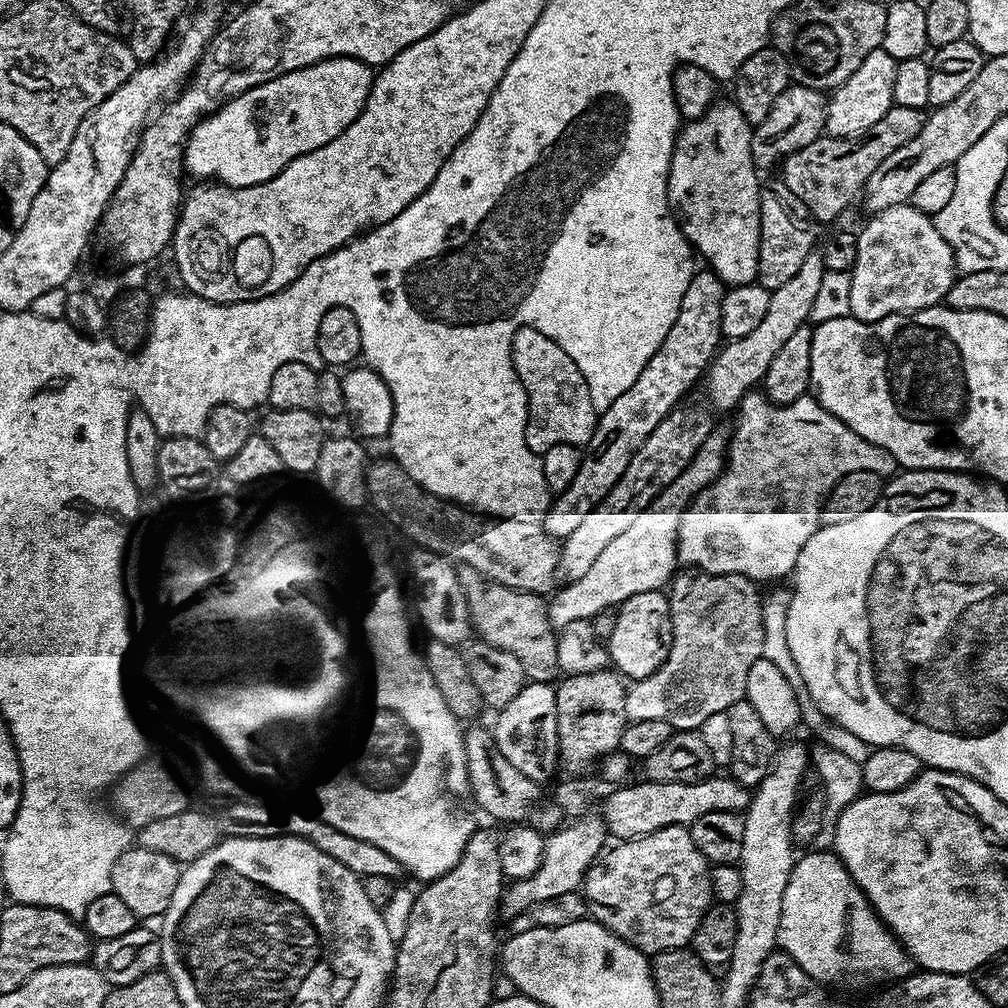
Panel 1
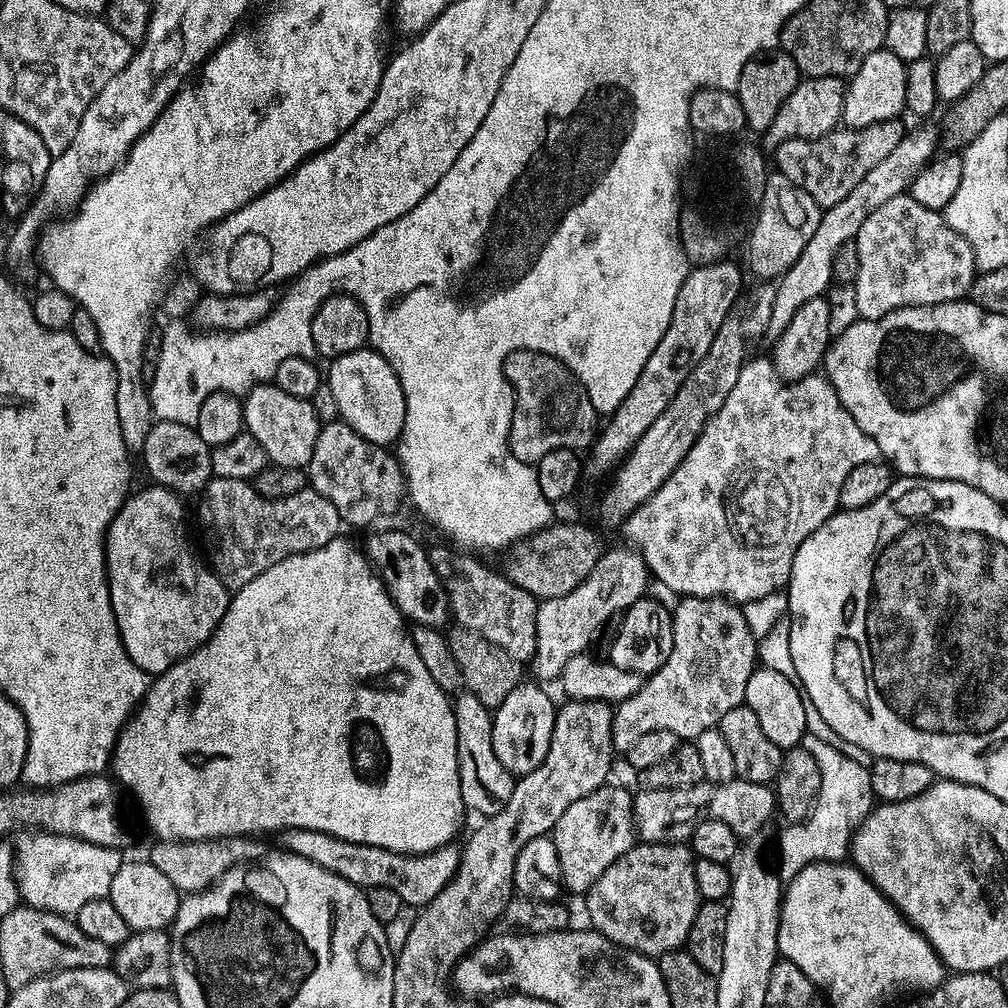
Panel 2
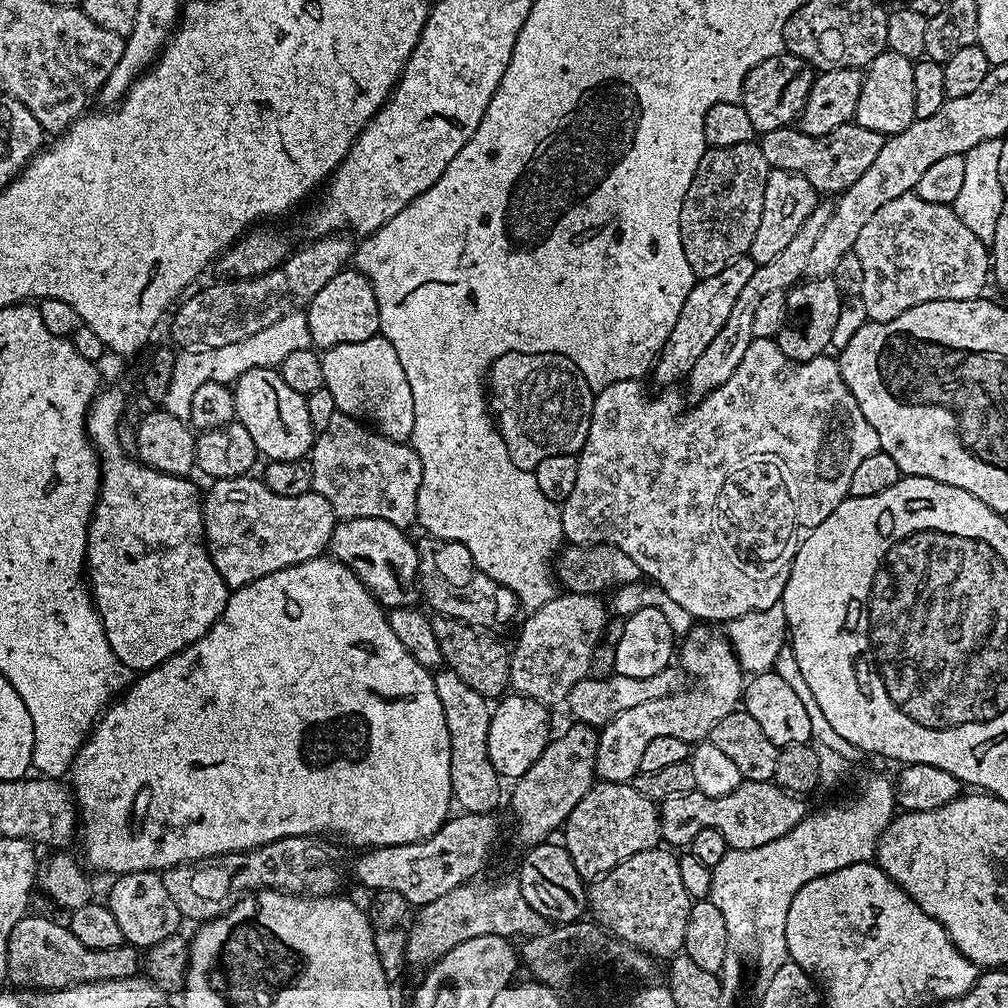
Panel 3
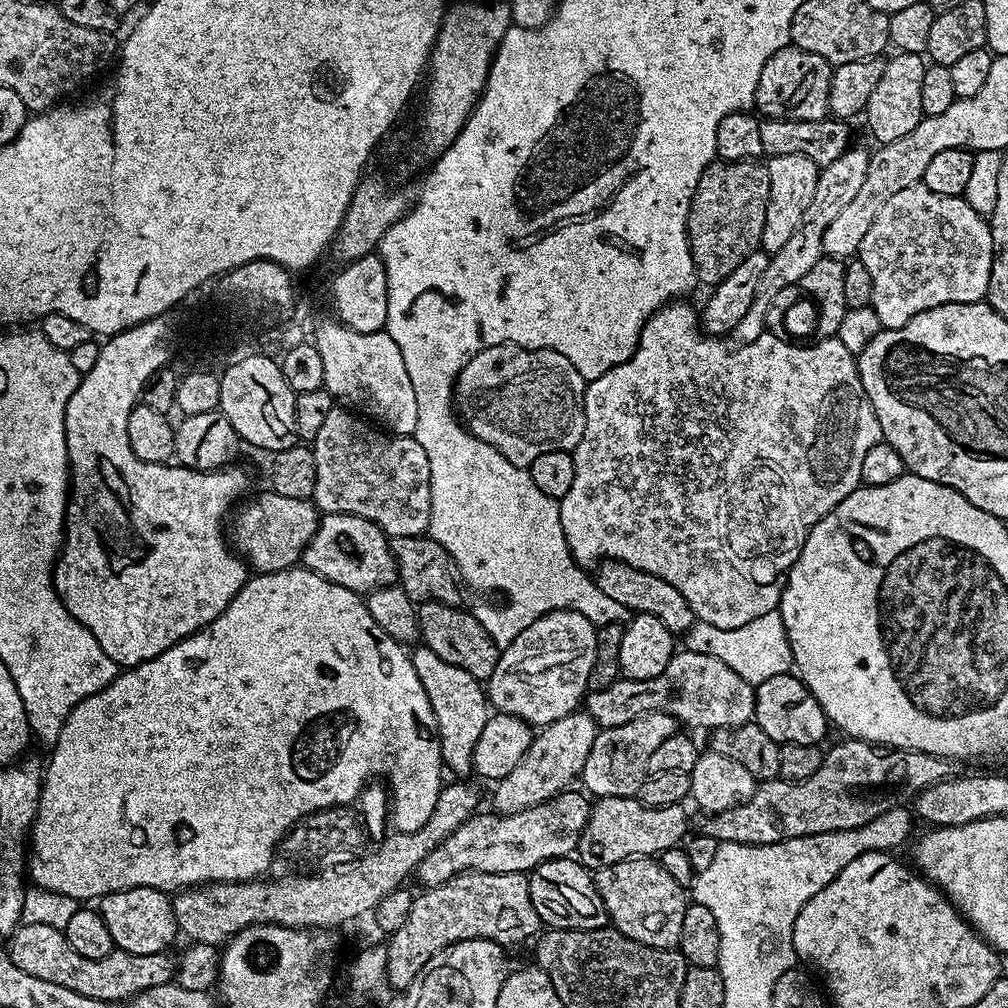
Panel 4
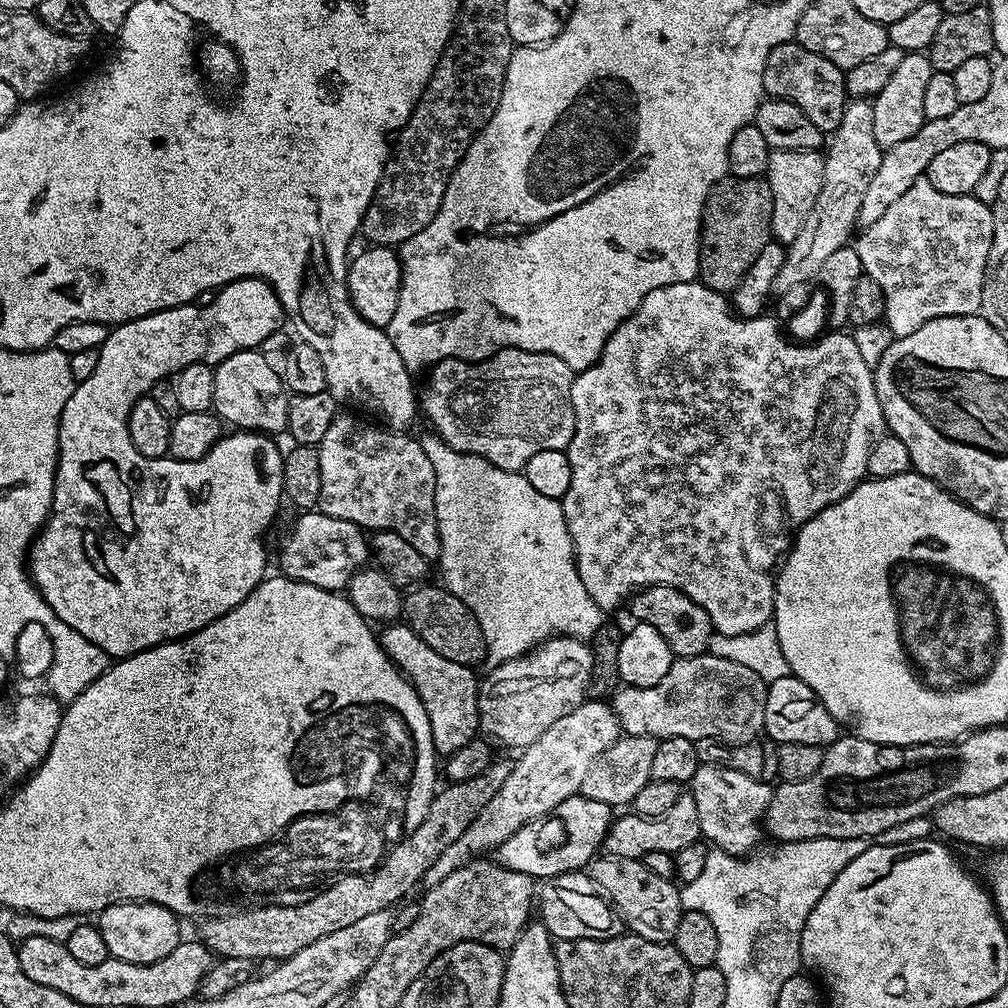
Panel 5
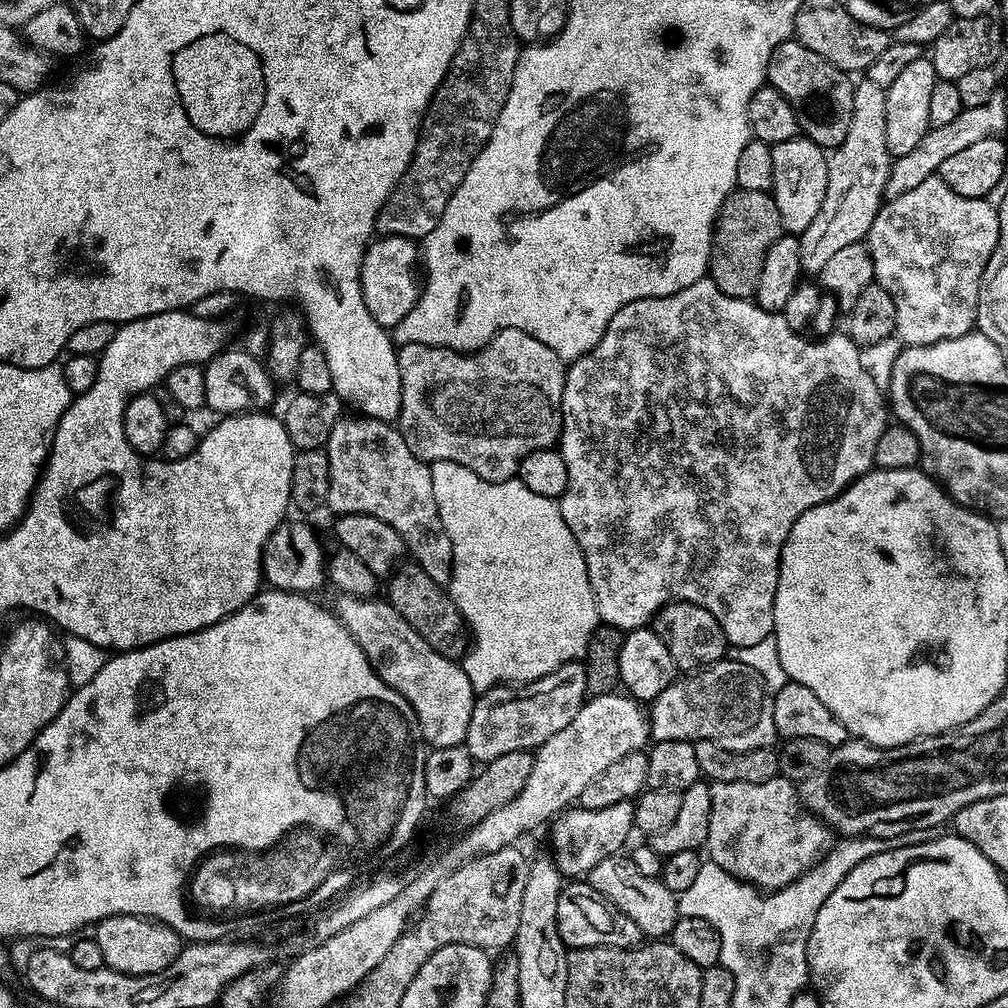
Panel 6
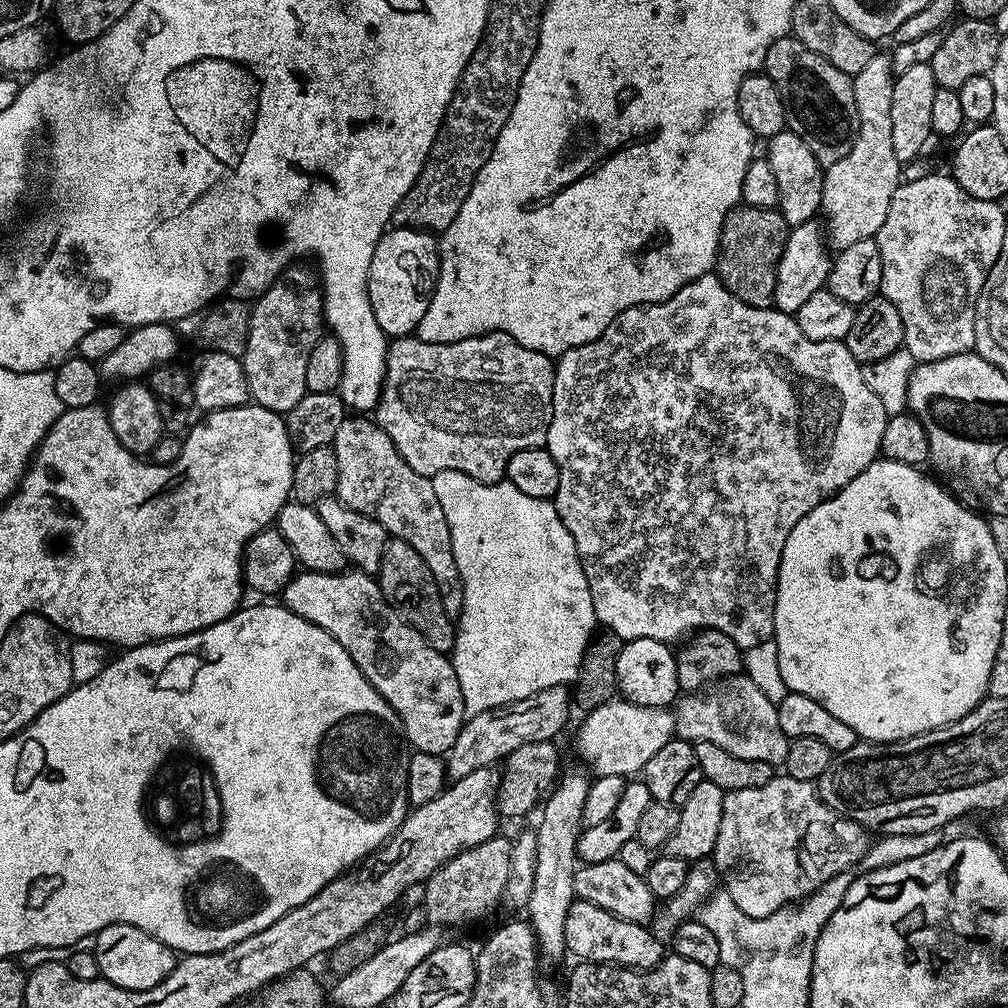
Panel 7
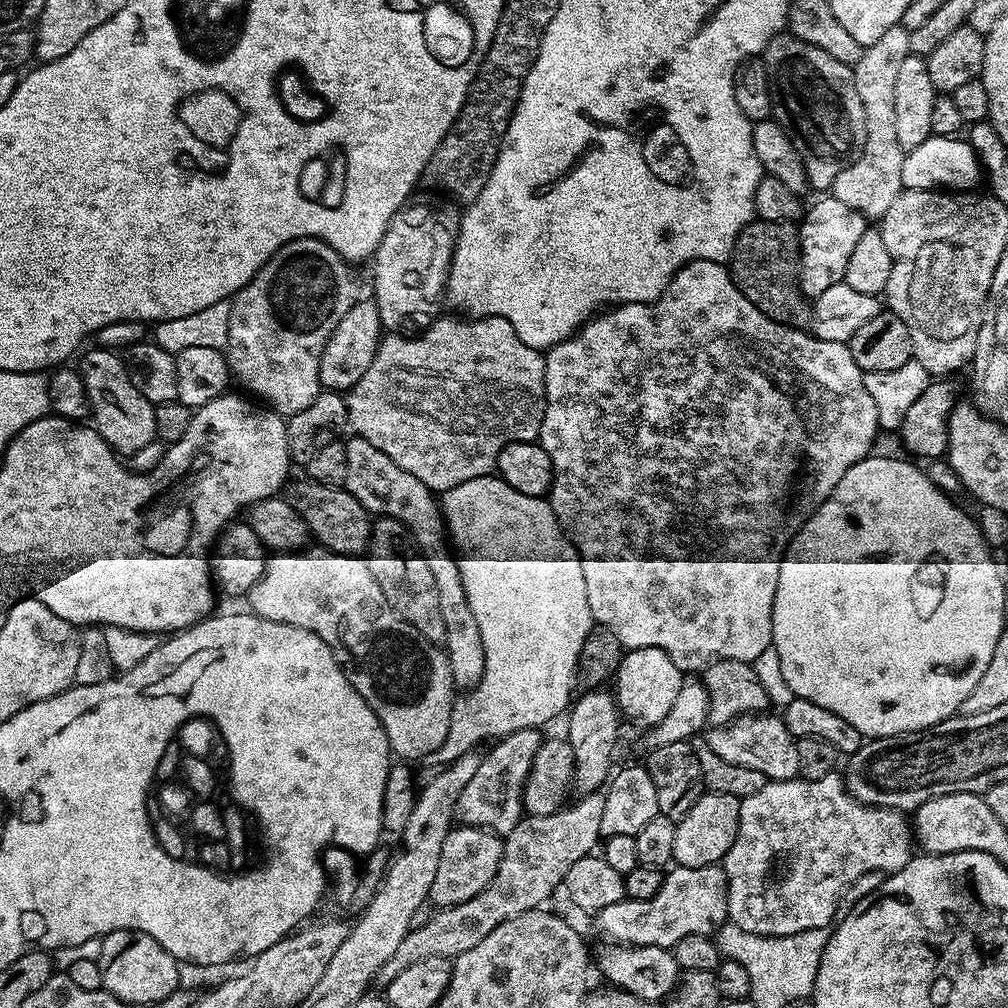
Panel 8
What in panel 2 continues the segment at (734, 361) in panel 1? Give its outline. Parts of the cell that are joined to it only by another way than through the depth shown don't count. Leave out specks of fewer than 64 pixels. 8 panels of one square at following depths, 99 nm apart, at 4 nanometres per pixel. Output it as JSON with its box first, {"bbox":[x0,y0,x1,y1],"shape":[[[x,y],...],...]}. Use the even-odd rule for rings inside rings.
{"bbox":[767,128,938,337],"shape":[[[932,128],[905,131],[902,142],[898,142],[894,151],[882,158],[882,162],[878,162],[878,166],[874,166],[874,170],[870,170],[870,174],[866,174],[866,178],[862,178],[862,182],[858,182],[858,186],[854,186],[854,190],[850,190],[850,194],[846,194],[842,202],[823,209],[818,230],[814,230],[814,238],[806,242],[806,250],[802,250],[798,262],[794,262],[794,266],[790,266],[790,270],[779,277],[776,284],[774,310],[767,331],[769,337],[780,336],[786,330],[790,318],[794,318],[802,302],[810,302],[810,298],[818,298],[827,293],[833,283],[832,267],[834,254],[838,254],[838,246],[842,246],[842,242],[847,240],[855,240],[858,230],[862,230],[862,222],[866,222],[866,218],[870,218],[870,214],[874,214],[878,206],[886,206],[890,198],[905,195],[909,191],[912,179],[937,155],[936,144],[938,148],[937,129],[936,132]]]}

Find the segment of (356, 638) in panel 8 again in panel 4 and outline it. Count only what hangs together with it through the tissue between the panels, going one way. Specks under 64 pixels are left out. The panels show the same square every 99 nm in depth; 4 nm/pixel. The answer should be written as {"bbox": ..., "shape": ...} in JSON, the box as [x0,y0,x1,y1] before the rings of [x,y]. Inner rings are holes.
{"bbox":[410,646,490,778],"shape":[[[416,646],[410,652],[414,674],[418,674],[418,682],[422,682],[422,690],[426,690],[426,698],[430,698],[430,710],[434,710],[436,733],[440,739],[440,758],[445,769],[453,772],[453,777],[468,778],[473,775],[472,758],[478,738],[490,717],[490,705],[485,685],[466,674],[459,666],[438,658],[434,650]]]}

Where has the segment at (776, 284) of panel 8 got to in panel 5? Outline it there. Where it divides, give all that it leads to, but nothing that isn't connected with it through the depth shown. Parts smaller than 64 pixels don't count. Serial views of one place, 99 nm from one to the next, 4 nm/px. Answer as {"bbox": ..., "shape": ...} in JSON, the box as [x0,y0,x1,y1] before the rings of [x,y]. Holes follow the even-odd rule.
{"bbox":[700,176,772,294],"shape":[[[725,176],[712,187],[700,220],[700,283],[731,294],[772,239],[772,191],[767,179]]]}

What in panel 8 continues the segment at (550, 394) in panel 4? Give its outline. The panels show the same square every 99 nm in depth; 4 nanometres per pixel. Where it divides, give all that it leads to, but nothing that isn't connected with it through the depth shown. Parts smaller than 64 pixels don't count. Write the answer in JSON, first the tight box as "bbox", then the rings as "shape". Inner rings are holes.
{"bbox":[347,316,544,494],"shape":[[[444,316],[432,321],[427,328],[419,334],[388,334],[381,339],[378,350],[374,354],[374,362],[370,362],[370,370],[358,378],[358,382],[347,393],[348,422],[351,431],[357,436],[366,438],[370,446],[378,446],[382,454],[390,458],[390,462],[398,462],[406,474],[414,474],[418,482],[422,482],[433,493],[443,494],[458,486],[462,482],[470,482],[470,478],[487,476],[495,469],[496,459],[500,451],[507,444],[514,442],[535,441],[540,434],[542,418],[544,417],[544,356],[541,349],[526,346],[522,338],[501,316],[481,316],[479,318],[461,318],[456,316]]]}

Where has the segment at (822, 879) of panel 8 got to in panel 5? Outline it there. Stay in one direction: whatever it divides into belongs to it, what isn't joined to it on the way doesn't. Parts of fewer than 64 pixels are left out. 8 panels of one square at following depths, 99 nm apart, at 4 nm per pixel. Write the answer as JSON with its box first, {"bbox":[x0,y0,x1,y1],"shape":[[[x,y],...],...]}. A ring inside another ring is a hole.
{"bbox":[690,764,773,857],"shape":[[[701,764],[690,781],[690,795],[698,806],[701,837],[713,849],[732,856],[747,857],[759,842],[760,832],[762,836],[764,811],[768,809],[773,791],[772,784],[750,778],[750,774],[730,770],[722,764]]]}

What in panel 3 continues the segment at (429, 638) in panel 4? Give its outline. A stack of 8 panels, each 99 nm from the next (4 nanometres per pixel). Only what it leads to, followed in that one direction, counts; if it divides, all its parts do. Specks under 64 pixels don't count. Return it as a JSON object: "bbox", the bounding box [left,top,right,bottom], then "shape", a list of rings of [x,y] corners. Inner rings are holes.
{"bbox":[432,615,512,702],"shape":[[[437,615],[432,620],[434,638],[438,638],[438,648],[442,650],[442,658],[447,671],[458,674],[470,690],[478,690],[485,700],[496,702],[509,691],[512,674],[512,657],[509,645],[499,640],[499,635],[491,631],[475,628],[458,618]]]}

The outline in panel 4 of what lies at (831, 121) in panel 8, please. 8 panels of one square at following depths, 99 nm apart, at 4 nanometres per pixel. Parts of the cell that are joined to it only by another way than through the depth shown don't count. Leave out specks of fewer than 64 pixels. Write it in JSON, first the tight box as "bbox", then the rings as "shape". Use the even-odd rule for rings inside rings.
{"bbox":[755,46,833,122],"shape":[[[795,46],[778,50],[768,59],[766,66],[762,66],[762,75],[758,78],[755,111],[770,120],[810,122],[825,119],[829,115],[832,69],[833,65],[829,64],[826,58],[822,58],[822,54],[810,54],[810,50]]]}

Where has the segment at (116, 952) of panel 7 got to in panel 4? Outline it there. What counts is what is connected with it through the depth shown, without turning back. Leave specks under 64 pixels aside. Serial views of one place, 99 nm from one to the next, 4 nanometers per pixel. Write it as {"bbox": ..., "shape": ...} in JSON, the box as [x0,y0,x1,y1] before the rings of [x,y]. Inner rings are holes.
{"bbox":[98,888,178,954],"shape":[[[127,888],[101,896],[98,911],[110,929],[110,938],[119,951],[130,954],[168,952],[178,937],[176,919],[169,893],[156,888]]]}

